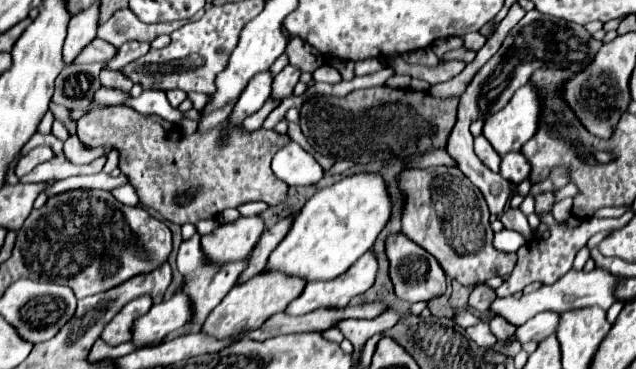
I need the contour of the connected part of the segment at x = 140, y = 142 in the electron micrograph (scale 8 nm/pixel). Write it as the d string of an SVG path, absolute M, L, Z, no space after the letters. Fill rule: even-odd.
M109 106L109 108L97 108L91 110L87 116L83 116L77 122L77 136L83 146L87 148L111 148L119 150L119 170L121 174L127 176L127 182L135 188L139 196L139 204L143 208L153 208L159 214L163 214L165 220L173 224L187 224L187 222L199 222L207 218L215 218L221 214L225 208L237 208L245 202L265 202L269 206L275 206L285 200L287 188L285 182L275 178L271 172L271 158L281 146L281 142L289 142L287 134L277 134L273 130L255 130L255 132L245 132L243 126L229 126L227 120L223 120L217 128L209 132L195 132L191 134L189 142L181 140L181 134L175 134L175 126L157 118L157 116L141 116L129 106ZM193 186L201 186L201 194L189 202L189 206L177 206L173 202L173 194L181 190L193 190Z

